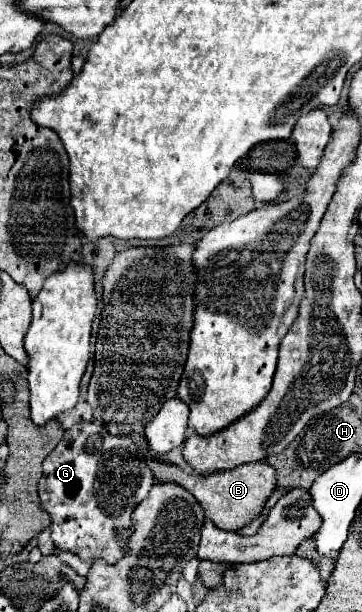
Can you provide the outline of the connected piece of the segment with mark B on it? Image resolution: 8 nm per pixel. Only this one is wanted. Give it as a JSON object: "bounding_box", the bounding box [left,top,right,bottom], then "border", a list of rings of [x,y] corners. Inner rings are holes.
{"bounding_box":[138,436,276,530],"border":[[[142,436],[140,442],[138,442],[138,448],[142,450],[144,458],[146,458],[146,464],[148,468],[152,470],[152,476],[156,482],[176,482],[180,484],[182,488],[186,488],[196,500],[198,504],[202,506],[204,510],[204,516],[208,520],[212,520],[218,528],[222,530],[240,530],[242,526],[246,526],[264,506],[264,502],[268,500],[270,492],[274,490],[276,486],[276,474],[274,474],[274,468],[264,464],[264,462],[254,462],[254,464],[244,464],[244,466],[238,466],[238,468],[232,468],[232,470],[220,470],[220,472],[210,472],[210,474],[188,474],[184,472],[180,466],[176,464],[168,464],[168,462],[162,462],[158,458],[154,458],[150,454],[150,448],[148,448],[148,442],[146,438]]]}

